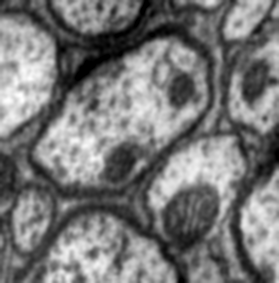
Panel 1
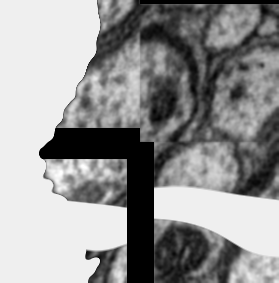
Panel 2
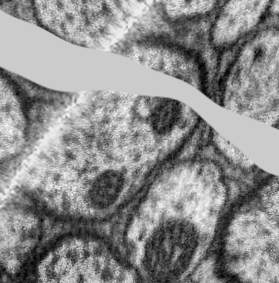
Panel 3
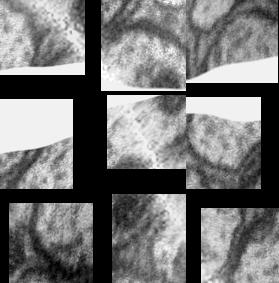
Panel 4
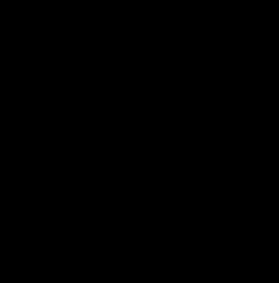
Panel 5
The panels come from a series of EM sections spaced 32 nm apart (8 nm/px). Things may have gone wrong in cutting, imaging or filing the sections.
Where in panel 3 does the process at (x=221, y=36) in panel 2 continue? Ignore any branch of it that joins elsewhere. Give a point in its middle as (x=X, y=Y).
(x=248, y=6)

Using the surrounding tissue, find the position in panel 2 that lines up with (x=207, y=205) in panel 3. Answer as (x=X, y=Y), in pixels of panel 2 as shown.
(x=218, y=184)

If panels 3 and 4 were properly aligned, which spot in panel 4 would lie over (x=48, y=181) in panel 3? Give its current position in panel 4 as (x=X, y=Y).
(x=64, y=226)

